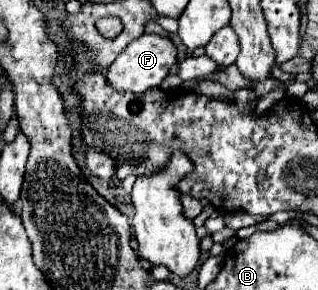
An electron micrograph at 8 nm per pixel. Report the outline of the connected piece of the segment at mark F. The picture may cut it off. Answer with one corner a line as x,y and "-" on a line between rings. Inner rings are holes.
144,34
136,40
132,40
132,44
128,44
126,50
110,64
106,78
112,84
112,88
116,88
116,90
128,90
128,92
142,94
148,88
160,86
160,82
168,76
168,72
176,64
176,60
178,60
178,50
172,40
158,36
158,34

